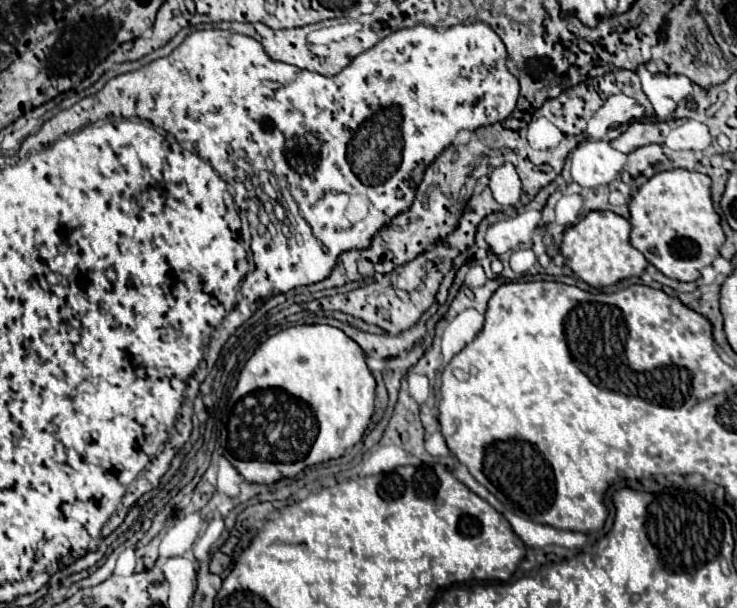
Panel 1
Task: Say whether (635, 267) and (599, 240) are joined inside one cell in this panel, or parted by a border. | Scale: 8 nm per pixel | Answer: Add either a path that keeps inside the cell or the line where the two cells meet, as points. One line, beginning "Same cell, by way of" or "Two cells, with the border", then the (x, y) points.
Same cell, by way of (632, 272)

